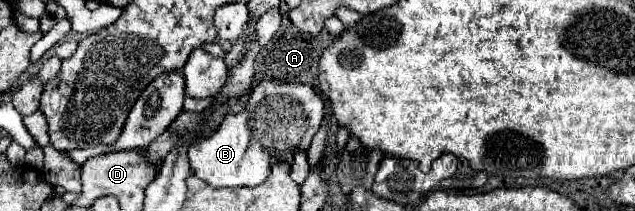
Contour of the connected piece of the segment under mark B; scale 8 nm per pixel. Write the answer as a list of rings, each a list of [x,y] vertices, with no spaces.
[[[261,81],[253,87],[247,109],[233,115],[229,113],[221,127],[207,139],[191,145],[188,149],[188,158],[191,169],[199,169],[199,177],[205,183],[215,183],[215,187],[255,187],[267,179],[271,173],[271,165],[285,161],[293,163],[293,155],[297,149],[307,151],[311,145],[313,135],[319,131],[323,123],[323,99],[311,85],[287,85],[287,83],[273,83]]]

